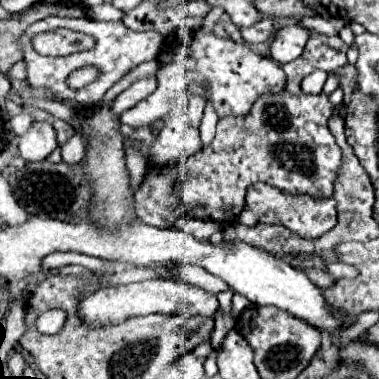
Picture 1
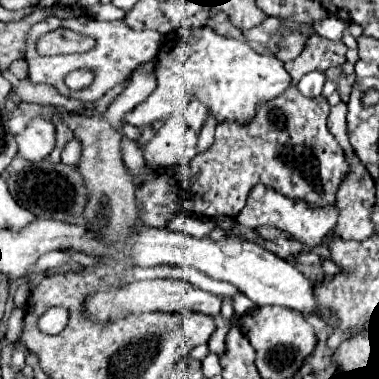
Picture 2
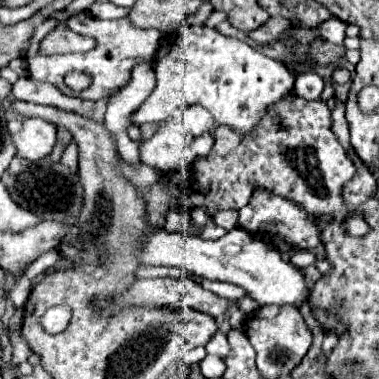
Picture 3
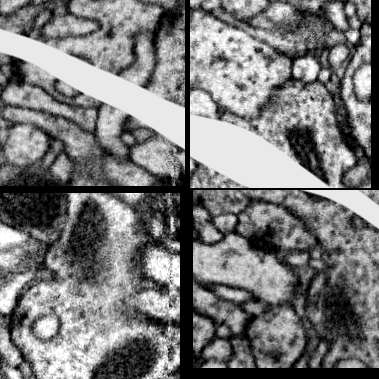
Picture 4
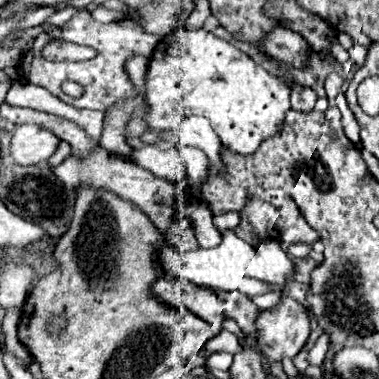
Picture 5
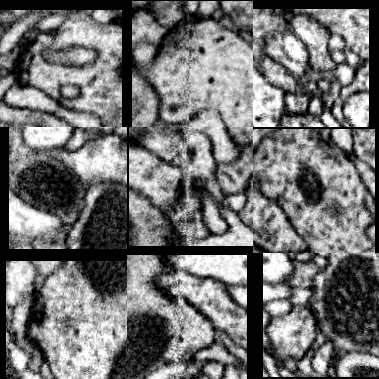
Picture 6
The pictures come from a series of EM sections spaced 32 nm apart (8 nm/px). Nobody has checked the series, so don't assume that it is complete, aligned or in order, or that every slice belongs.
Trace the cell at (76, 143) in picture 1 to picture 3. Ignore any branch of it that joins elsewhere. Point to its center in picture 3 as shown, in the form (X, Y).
(70, 158)

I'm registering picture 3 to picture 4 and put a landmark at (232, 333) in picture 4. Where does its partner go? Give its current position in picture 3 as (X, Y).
(234, 332)

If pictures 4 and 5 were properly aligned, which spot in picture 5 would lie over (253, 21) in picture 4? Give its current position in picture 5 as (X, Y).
(253, 42)

